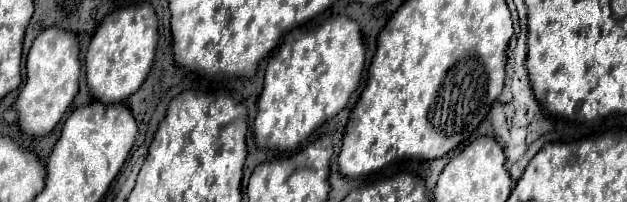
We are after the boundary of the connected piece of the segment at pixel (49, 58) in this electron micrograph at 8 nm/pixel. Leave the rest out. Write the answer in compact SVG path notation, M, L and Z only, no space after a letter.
M58 26L44 28L26 58L26 84L16 98L16 112L20 128L30 136L46 136L60 122L62 114L72 104L78 94L78 78L80 78L80 42L74 32L62 30Z

